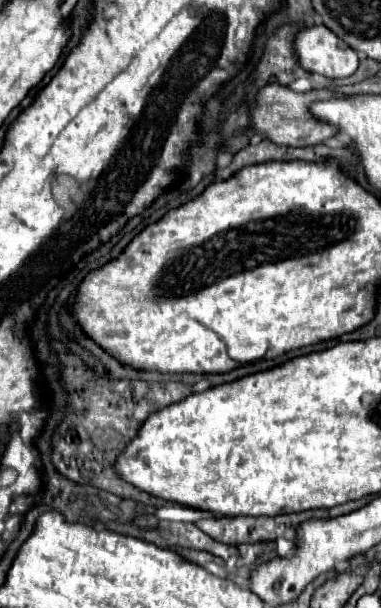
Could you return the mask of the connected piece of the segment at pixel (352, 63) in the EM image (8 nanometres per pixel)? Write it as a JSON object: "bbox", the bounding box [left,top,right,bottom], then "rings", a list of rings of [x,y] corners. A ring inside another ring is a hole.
{"bbox":[294,25,358,79],"rings":[[[314,25],[314,27],[304,27],[296,33],[294,37],[294,55],[298,65],[304,71],[310,73],[320,73],[328,79],[342,79],[342,77],[350,77],[356,69],[358,69],[358,55],[354,49],[350,49],[346,43],[342,43],[334,33],[330,33],[330,29],[326,29],[324,25]]]}

